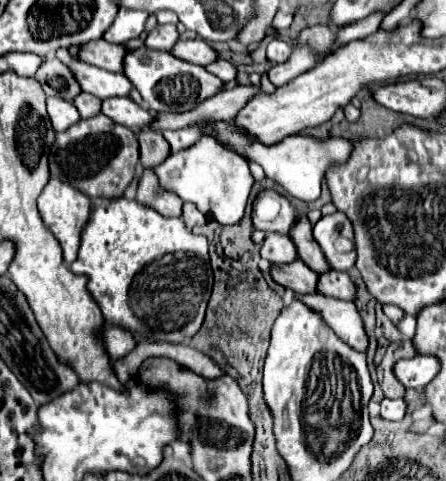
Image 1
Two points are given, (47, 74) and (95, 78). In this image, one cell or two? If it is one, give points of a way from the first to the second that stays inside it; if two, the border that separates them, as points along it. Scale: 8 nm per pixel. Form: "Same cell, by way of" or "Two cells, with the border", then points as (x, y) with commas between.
Two cells, with the border (56, 55), (74, 73), (75, 80), (77, 84), (80, 84), (82, 91)

